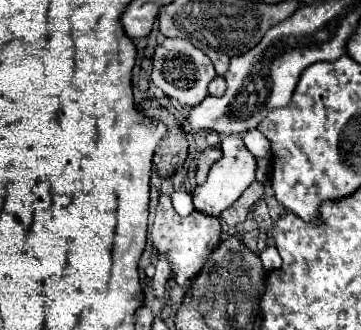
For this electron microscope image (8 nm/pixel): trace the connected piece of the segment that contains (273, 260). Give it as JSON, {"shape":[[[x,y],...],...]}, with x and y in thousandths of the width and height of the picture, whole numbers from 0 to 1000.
{"shape":[[[759,742],[737,748],[737,755],[720,767],[720,785],[726,785],[726,803],[731,803],[737,815],[776,815],[776,803],[781,803],[781,785],[776,785],[770,755],[765,755]]]}

